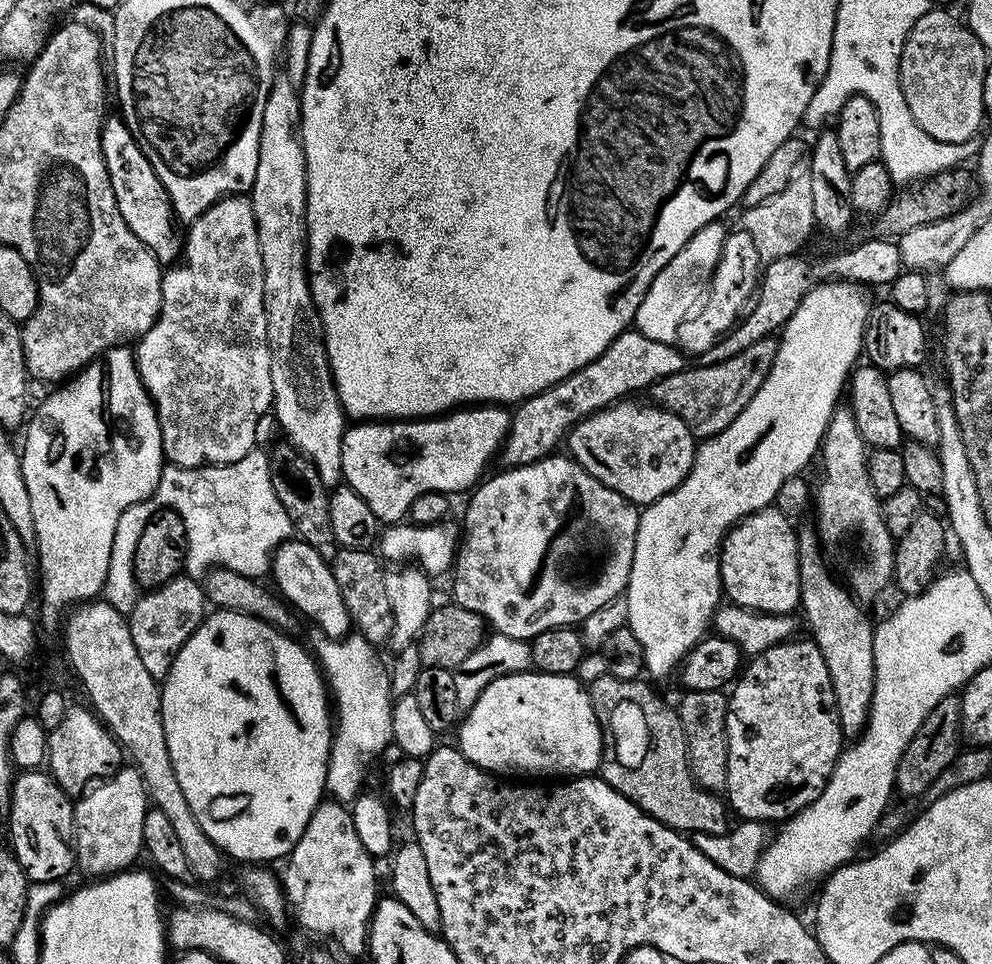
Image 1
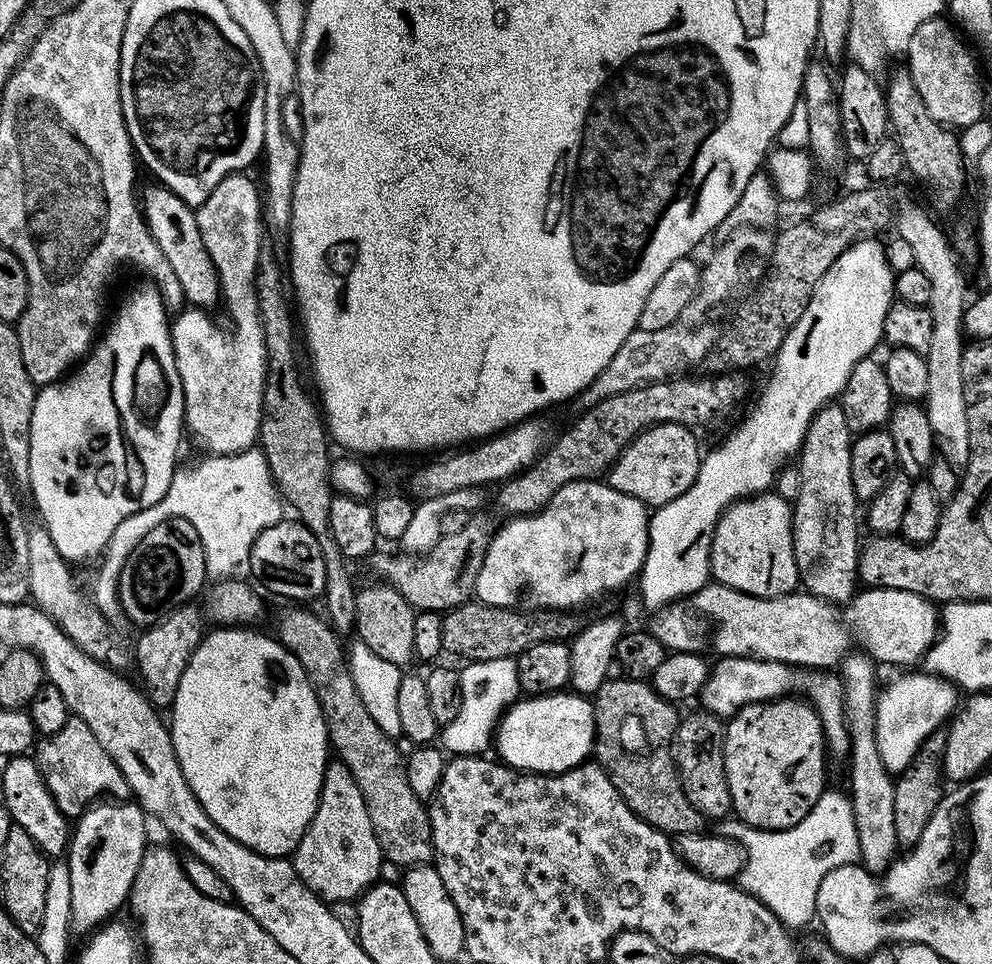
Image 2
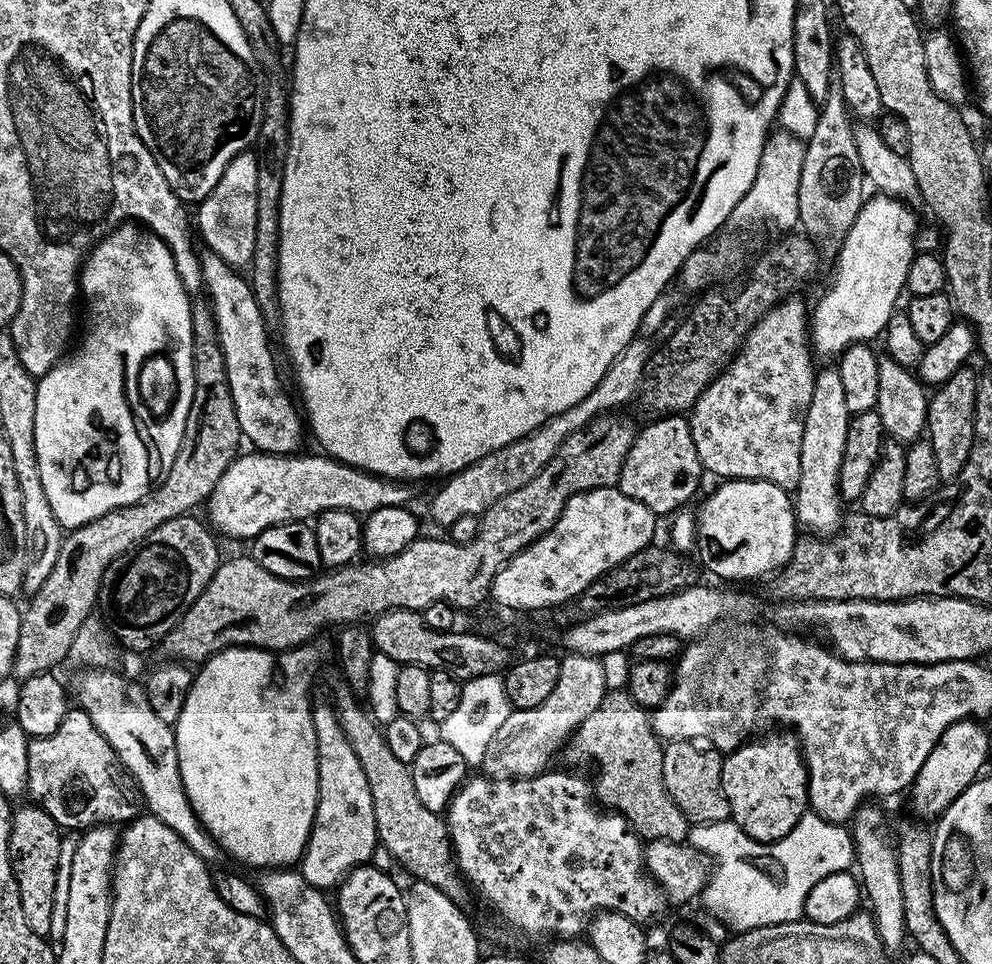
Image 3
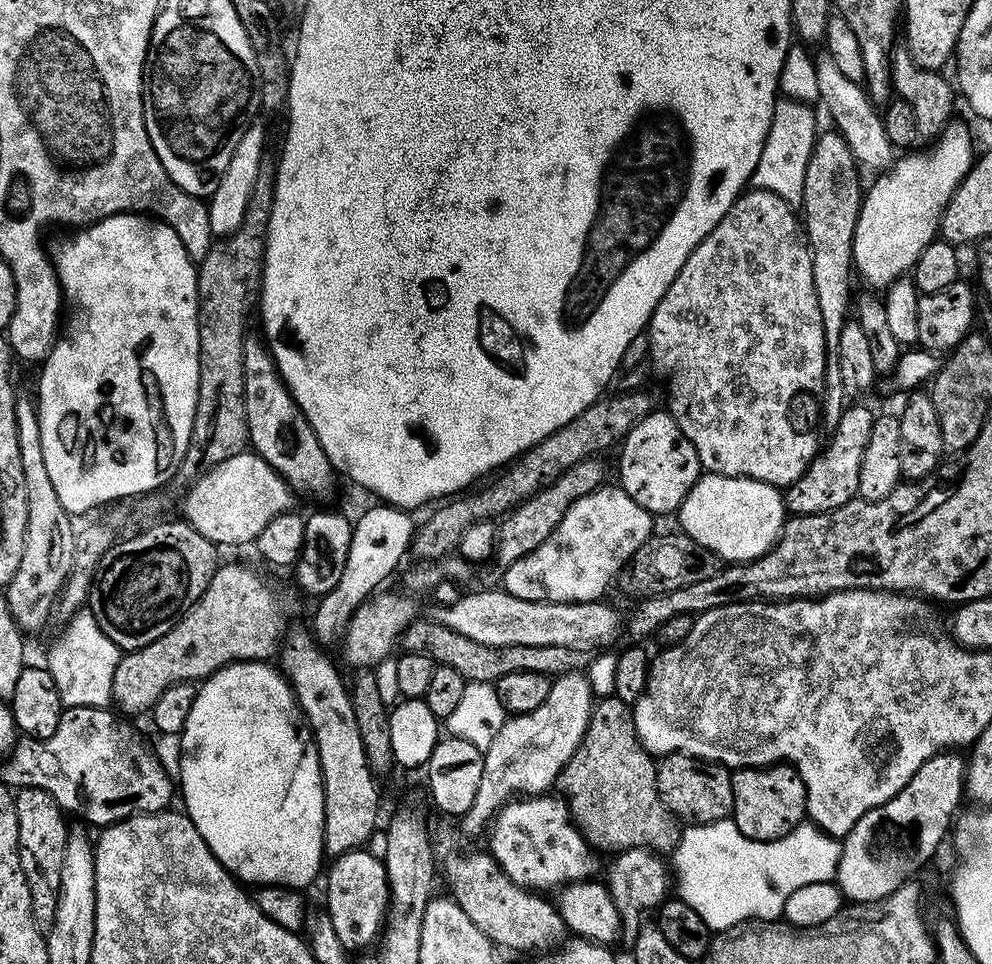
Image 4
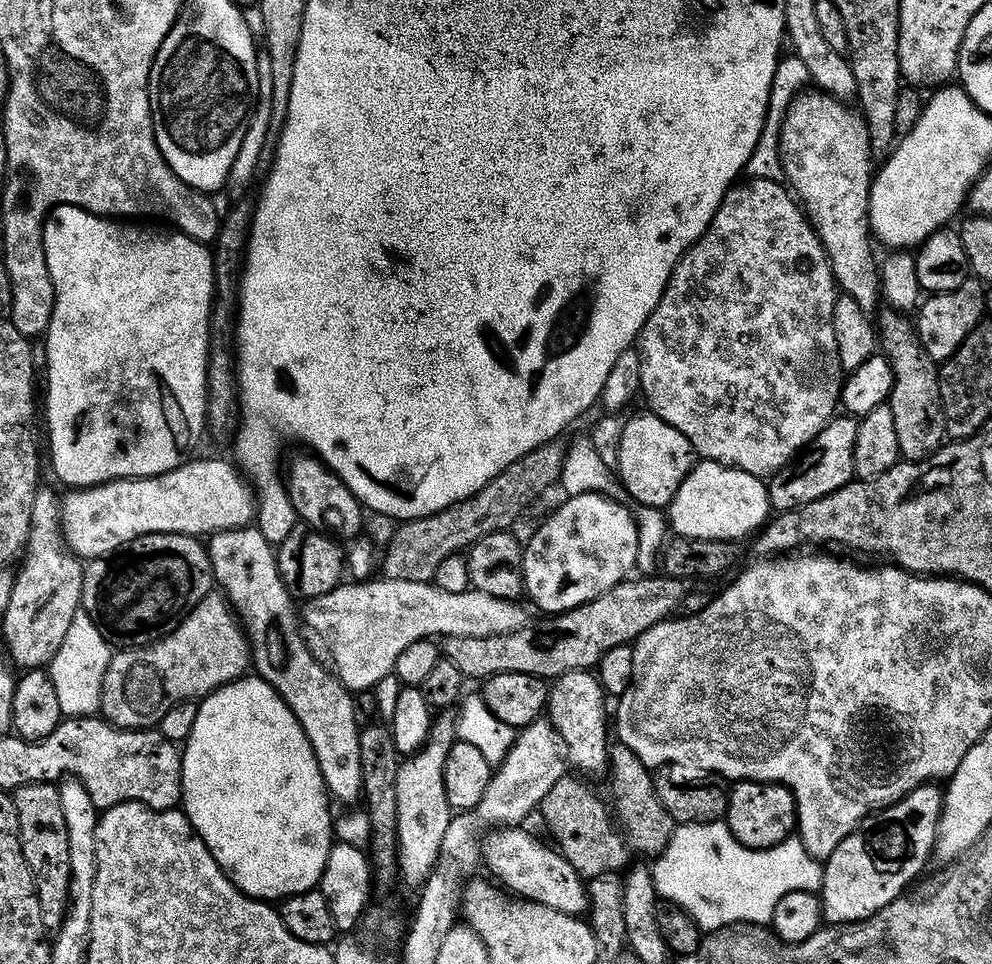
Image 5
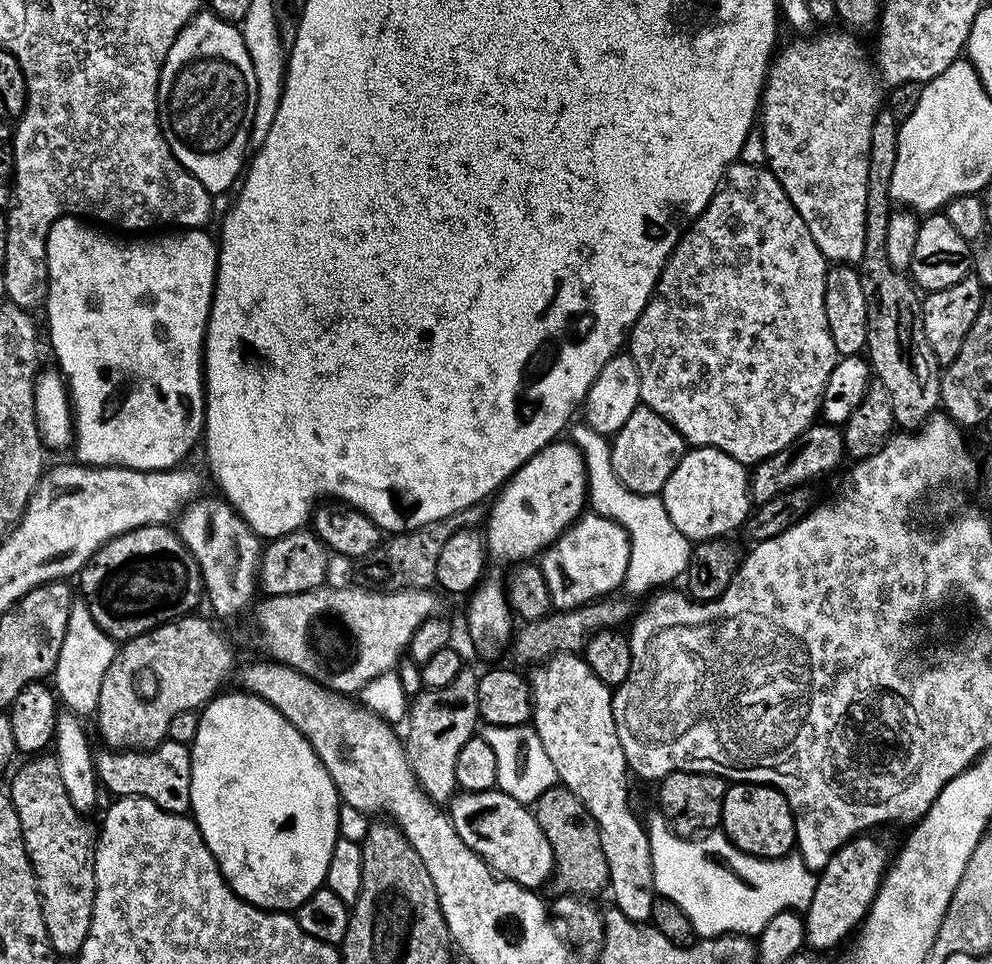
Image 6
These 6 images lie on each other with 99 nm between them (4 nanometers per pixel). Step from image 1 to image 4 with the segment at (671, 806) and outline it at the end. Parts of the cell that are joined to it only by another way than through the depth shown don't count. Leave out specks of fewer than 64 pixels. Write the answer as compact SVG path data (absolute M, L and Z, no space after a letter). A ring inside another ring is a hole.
M608 694L605 700L597 699L578 750L572 755L570 762L566 762L555 782L559 795L568 805L576 829L584 835L588 844L601 853L608 852L607 854L625 852L628 848L647 847L661 854L675 852L682 824L662 802L662 798L658 798L656 766L653 753L647 752L642 746L629 704L622 702L614 694Z

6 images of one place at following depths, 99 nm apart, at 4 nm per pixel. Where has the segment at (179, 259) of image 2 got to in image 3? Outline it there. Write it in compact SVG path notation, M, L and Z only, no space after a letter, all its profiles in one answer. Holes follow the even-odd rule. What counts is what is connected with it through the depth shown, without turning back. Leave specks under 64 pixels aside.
M205 251L201 255L202 288L205 293L208 291L206 299L212 306L240 435L247 443L249 440L251 447L258 452L299 453L300 443L304 440L301 413L298 408L296 413L296 408L280 381L280 372L272 357L272 344L268 341L270 325L264 320L262 310L258 310L258 302L254 302L252 285L236 272L239 271L218 254Z

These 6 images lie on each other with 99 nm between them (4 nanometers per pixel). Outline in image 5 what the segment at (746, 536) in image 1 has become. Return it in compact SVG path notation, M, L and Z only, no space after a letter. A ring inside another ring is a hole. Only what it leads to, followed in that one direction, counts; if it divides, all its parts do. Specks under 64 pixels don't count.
M697 459L690 474L682 478L682 486L678 486L678 494L666 509L667 523L676 536L686 538L714 538L715 540L743 541L747 532L755 533L769 519L768 486L761 477L746 474L746 470L731 468L713 460Z

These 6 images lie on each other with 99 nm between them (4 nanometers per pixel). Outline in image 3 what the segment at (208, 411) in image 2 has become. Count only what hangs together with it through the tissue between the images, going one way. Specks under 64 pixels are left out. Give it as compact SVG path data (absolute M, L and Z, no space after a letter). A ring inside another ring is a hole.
M255 151L240 152L226 166L222 178L218 178L218 186L210 190L205 200L199 201L197 212L194 212L194 224L198 236L205 240L207 251L218 254L233 266L251 265L254 254L254 222L258 222L258 166Z

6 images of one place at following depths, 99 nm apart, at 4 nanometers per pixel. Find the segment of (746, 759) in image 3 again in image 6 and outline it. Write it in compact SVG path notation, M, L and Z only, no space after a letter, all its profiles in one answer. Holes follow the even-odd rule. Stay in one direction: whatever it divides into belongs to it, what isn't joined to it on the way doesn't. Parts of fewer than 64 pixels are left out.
M729 783L722 802L720 828L735 848L752 856L758 856L761 860L779 860L796 848L796 819L792 816L792 807L785 796L769 784Z

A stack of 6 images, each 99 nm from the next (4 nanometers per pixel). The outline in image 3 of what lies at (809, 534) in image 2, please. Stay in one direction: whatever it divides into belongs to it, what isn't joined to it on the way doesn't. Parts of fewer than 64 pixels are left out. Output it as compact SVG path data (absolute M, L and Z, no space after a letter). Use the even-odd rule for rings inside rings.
M821 367L816 373L814 394L810 394L810 406L806 410L804 419L800 477L798 486L794 489L797 525L821 538L827 538L832 533L839 532L842 523L840 471L846 454L849 419L850 413L846 410L844 388L838 378L838 367Z

